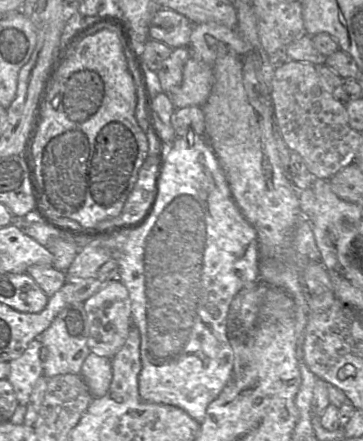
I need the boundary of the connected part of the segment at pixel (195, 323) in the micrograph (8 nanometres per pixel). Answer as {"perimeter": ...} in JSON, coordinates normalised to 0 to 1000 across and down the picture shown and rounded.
{"perimeter":[[[521,297],[515,311],[482,313],[449,347],[444,383],[433,410],[433,451],[424,476],[394,510],[342,522],[292,537],[215,546],[220,562],[231,556],[275,558],[300,565],[325,596],[325,633],[347,651],[361,685],[361,732],[386,757],[386,816],[380,882],[388,905],[408,914],[471,918],[510,932],[545,961],[565,950],[570,921],[601,900],[614,880],[639,862],[645,823],[642,796],[631,780],[623,739],[634,689],[647,669],[678,651],[716,639],[711,615],[711,546],[700,515],[672,494],[650,467],[606,372],[562,306]]]}

